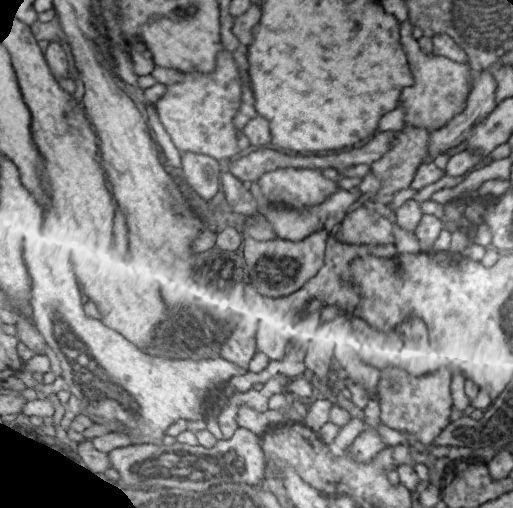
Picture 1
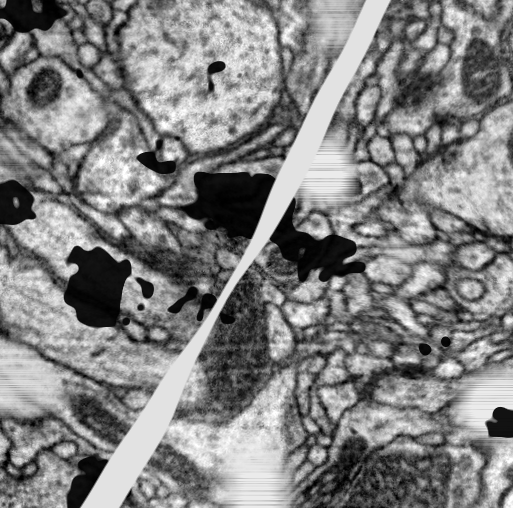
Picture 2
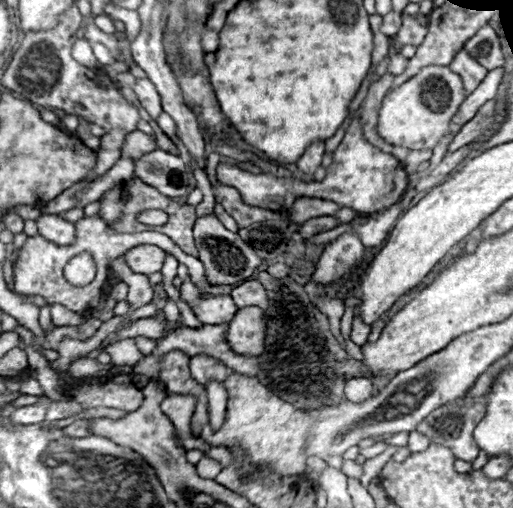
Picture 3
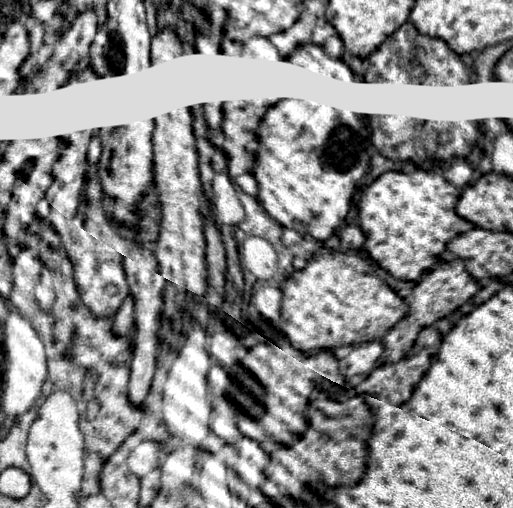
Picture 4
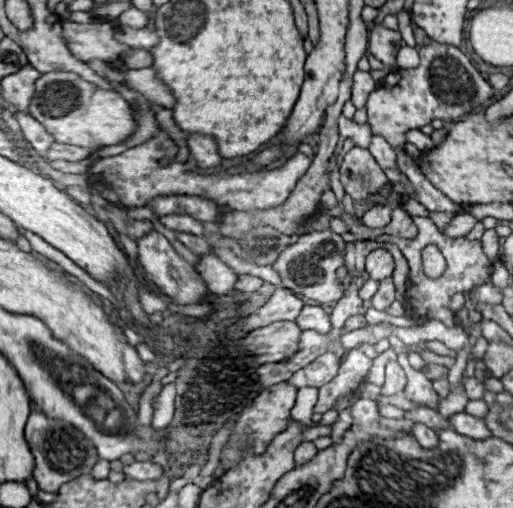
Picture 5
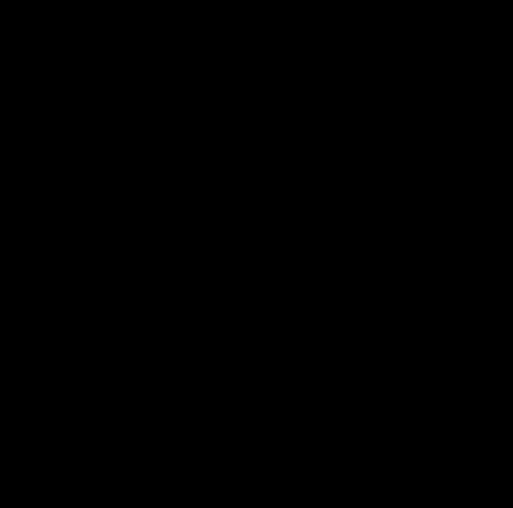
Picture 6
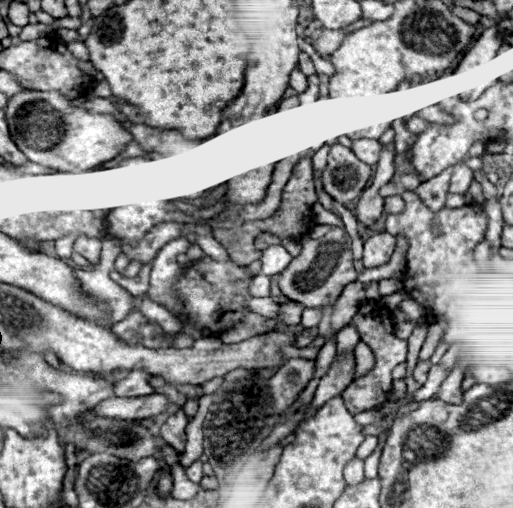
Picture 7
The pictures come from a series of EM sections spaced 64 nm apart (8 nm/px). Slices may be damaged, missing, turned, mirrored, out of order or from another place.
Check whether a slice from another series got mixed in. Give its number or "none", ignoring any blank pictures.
4

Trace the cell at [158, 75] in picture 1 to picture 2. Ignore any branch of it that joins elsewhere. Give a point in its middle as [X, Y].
[77, 153]

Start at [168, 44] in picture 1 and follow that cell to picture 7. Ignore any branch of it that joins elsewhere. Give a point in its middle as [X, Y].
[52, 132]

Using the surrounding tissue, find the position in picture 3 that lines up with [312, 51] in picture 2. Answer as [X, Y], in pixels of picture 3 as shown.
[183, 57]

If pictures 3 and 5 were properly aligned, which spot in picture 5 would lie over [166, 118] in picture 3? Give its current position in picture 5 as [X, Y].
[346, 113]

